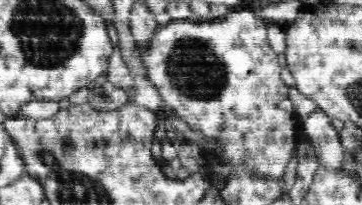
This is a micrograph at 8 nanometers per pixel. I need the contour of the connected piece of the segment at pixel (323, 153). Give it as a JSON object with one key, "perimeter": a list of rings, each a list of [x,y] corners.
{"perimeter":[[[319,108],[300,124],[300,129],[310,141],[310,145],[315,147],[316,158],[320,165],[332,167],[333,171],[337,171],[337,167],[343,165],[344,148],[327,113]]]}

